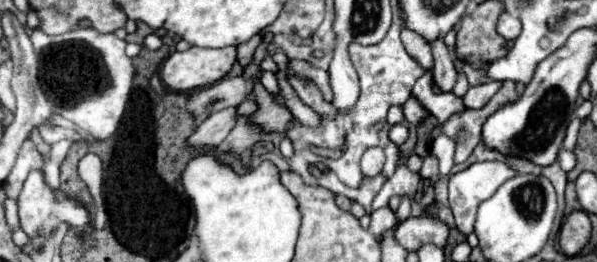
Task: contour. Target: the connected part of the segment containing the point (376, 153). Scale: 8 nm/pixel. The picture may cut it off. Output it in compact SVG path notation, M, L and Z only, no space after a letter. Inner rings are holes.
M371 147L363 153L361 171L365 173L365 177L375 177L381 173L383 163L385 163L385 153L379 147Z

